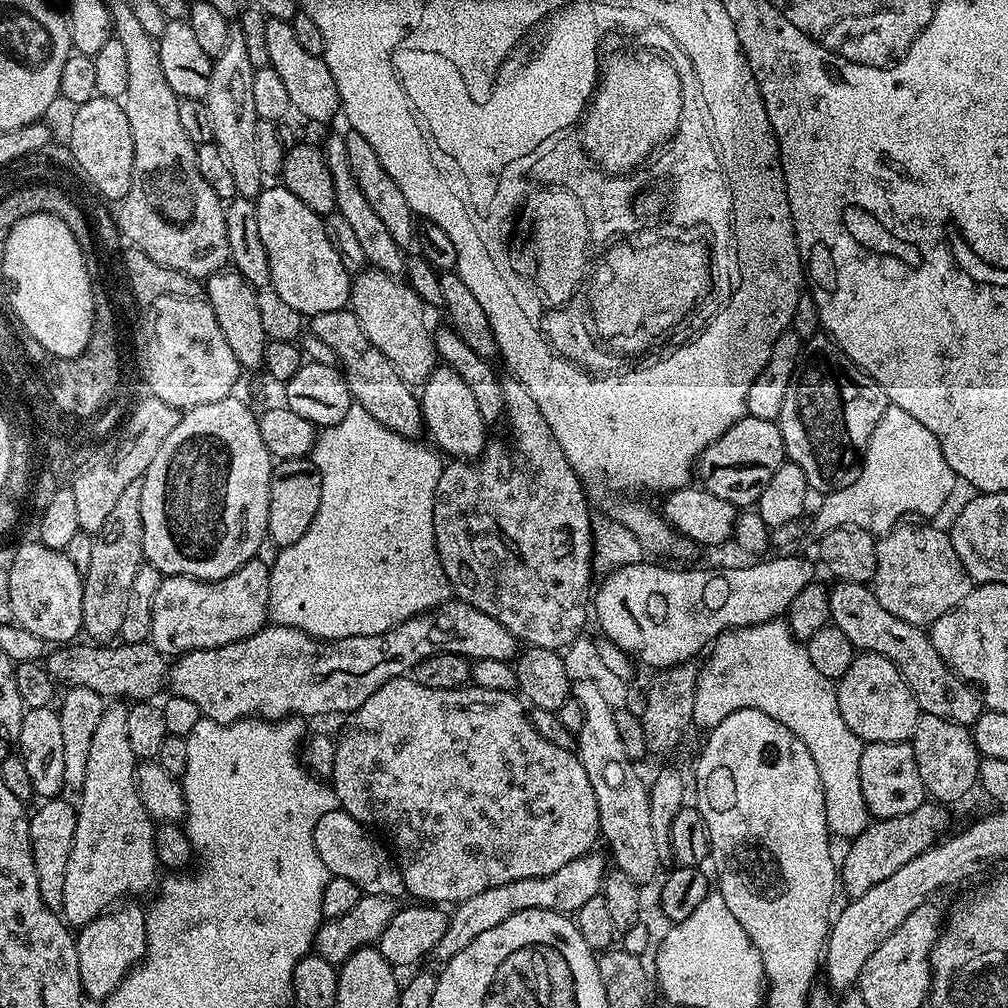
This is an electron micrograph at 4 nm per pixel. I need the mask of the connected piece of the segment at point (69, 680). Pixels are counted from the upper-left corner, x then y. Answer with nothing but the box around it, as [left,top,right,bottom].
[46,642,169,702]

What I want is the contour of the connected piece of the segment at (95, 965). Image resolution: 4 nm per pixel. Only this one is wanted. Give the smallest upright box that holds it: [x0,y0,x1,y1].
[75,902,146,1000]

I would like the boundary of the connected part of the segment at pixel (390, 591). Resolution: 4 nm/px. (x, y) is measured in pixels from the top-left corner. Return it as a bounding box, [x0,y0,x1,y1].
[270,402,452,636]

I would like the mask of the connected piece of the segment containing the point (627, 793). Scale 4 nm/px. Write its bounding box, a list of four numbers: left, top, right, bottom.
[574,681,662,886]

